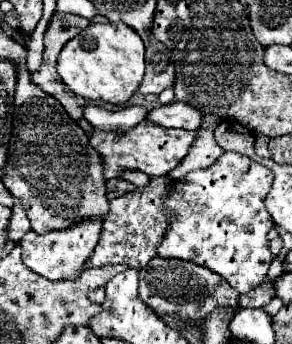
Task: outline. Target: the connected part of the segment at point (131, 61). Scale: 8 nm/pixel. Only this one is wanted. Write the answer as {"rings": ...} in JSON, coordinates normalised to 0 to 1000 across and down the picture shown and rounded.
{"rings":[[[425,64],[301,70],[253,105],[199,163],[199,215],[212,238],[267,279],[370,302],[425,302],[479,250],[493,221],[486,110]]]}

